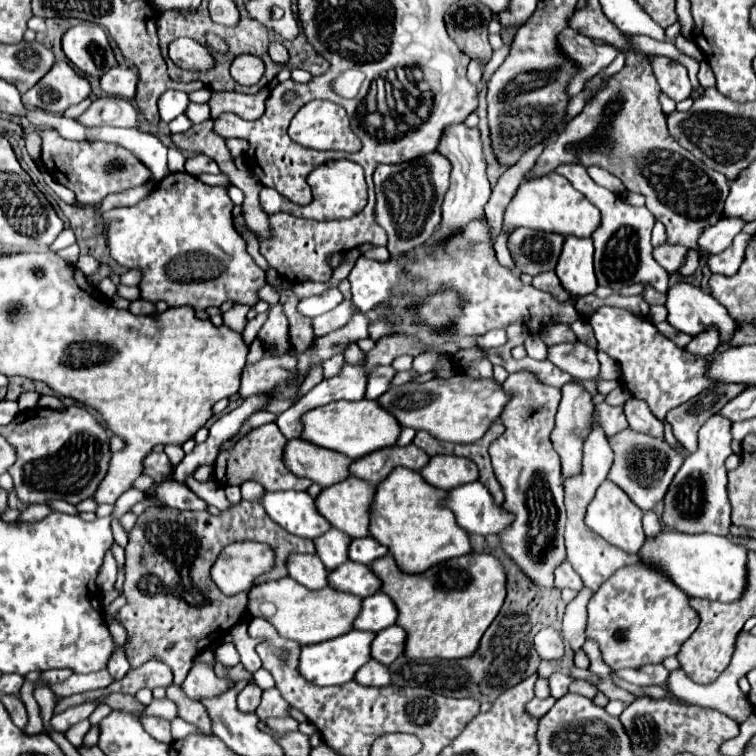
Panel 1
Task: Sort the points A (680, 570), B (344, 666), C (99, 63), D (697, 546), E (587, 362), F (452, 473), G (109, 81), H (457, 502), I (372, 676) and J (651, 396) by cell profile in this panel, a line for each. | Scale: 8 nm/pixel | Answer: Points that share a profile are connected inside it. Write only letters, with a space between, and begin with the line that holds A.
A D
B
C
E
F
G
H
I
J

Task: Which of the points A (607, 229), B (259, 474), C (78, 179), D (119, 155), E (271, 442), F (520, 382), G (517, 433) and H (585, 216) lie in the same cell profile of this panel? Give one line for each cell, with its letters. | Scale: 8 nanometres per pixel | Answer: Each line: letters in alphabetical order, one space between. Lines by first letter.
A
B E
C D
F G
H

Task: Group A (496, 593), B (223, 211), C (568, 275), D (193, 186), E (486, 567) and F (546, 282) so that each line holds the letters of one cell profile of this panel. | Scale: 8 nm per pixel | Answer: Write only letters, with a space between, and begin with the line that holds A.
A E
B D
C
F

